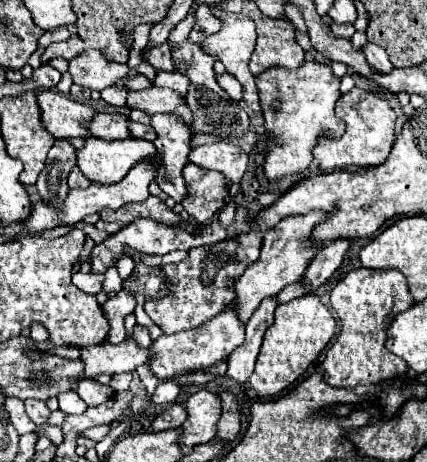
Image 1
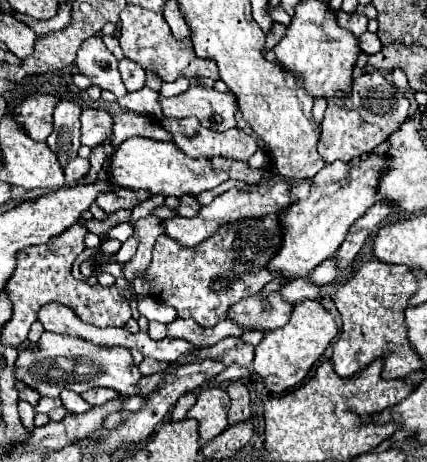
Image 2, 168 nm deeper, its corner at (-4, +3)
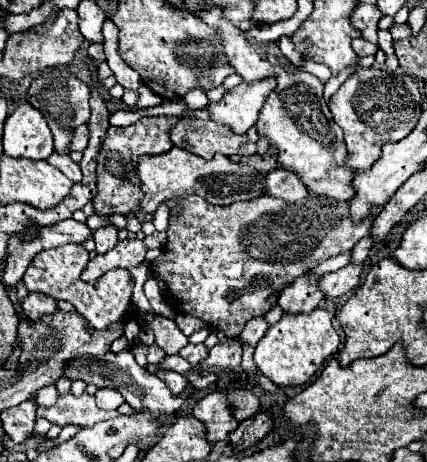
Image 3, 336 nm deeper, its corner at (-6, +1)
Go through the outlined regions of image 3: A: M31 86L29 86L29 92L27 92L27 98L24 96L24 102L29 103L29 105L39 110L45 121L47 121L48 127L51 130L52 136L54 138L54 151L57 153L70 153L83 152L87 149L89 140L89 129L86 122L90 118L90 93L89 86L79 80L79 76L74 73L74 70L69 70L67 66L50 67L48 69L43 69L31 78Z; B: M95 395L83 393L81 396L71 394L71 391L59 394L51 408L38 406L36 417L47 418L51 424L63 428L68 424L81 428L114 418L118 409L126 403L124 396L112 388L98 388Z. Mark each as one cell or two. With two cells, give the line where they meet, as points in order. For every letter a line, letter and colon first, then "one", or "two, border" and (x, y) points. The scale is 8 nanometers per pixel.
A: two, border (85, 124), (79, 125), (73, 131), (67, 149), (68, 152)
B: two, border (94, 395), (95, 402), (101, 409), (117, 411)

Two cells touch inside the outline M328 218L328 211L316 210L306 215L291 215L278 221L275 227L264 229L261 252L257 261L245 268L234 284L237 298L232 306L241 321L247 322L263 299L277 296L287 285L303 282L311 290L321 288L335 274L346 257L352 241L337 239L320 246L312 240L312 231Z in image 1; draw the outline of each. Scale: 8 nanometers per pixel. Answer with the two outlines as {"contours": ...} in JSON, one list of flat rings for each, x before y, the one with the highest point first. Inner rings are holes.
{"contours":[[[316,210,306,215,291,215,278,221,275,227,264,229,261,252,257,261,245,268,240,279,234,284,237,298,232,306,238,311,241,321,247,322,263,299,277,296,287,285,302,282,303,274,311,260,322,250,322,246,312,240,312,231,328,218,328,211]],[[337,239,322,246,303,274,303,284,313,291,321,288,339,270,351,243,347,239]]]}

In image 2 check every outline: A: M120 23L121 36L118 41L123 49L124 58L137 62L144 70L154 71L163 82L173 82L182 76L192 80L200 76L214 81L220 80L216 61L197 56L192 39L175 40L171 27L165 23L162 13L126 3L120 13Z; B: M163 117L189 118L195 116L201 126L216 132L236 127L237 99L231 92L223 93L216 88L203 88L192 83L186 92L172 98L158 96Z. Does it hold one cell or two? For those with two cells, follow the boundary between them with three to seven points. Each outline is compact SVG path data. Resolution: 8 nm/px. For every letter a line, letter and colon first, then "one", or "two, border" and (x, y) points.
A: one
B: one

